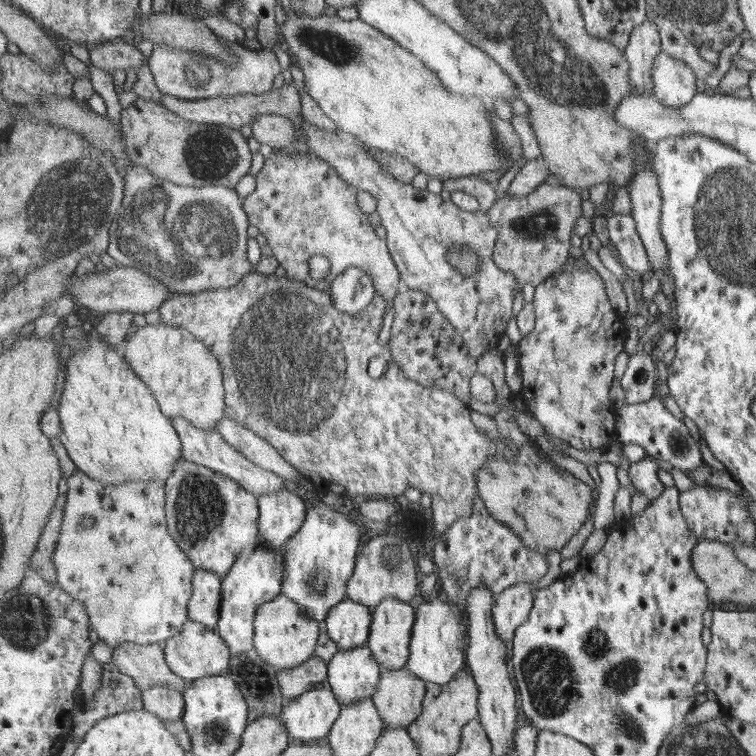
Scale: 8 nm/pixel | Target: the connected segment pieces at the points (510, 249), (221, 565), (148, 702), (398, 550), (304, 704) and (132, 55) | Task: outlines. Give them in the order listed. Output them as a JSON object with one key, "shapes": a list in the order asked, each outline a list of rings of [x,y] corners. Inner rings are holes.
{"shapes":[[[[543,183],[527,196],[499,194],[490,210],[489,218],[499,230],[499,240],[493,258],[505,271],[516,274],[517,283],[531,284],[539,289],[546,280],[560,270],[569,259],[573,226],[581,218],[581,196],[565,185]]],[[[181,458],[167,479],[166,500],[171,534],[196,568],[215,571],[223,579],[241,553],[260,544],[258,497],[236,480]]],[[[156,685],[142,692],[144,708],[159,718],[183,720],[186,708],[184,693],[167,686]]],[[[387,534],[361,547],[357,556],[356,568],[349,579],[348,597],[371,608],[377,607],[381,601],[389,597],[401,599],[406,603],[411,602],[419,588],[417,574],[419,572],[417,572],[417,564],[413,560],[409,542],[395,534]]],[[[327,680],[296,699],[287,700],[279,717],[292,741],[309,743],[329,736],[342,708]]],[[[117,40],[101,46],[90,47],[91,62],[93,66],[112,73],[116,69],[124,70],[125,68],[141,68],[143,64],[149,64],[149,58],[141,54],[141,50],[133,44]]]]}

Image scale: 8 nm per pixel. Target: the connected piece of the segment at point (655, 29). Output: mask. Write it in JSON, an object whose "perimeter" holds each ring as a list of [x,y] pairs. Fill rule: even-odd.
{"perimeter":[[[649,17],[629,39],[625,56],[631,63],[631,84],[645,96],[653,95],[653,69],[655,59],[662,51],[662,38],[659,25]]]}

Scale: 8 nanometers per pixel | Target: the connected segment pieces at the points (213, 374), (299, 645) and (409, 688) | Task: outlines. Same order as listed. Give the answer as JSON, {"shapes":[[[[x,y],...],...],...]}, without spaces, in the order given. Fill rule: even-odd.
{"shapes":[[[[146,325],[127,337],[123,352],[137,375],[152,388],[170,418],[183,416],[196,427],[216,430],[226,416],[226,391],[220,360],[191,331],[168,325]]],[[[281,593],[277,599],[265,602],[256,613],[254,649],[265,662],[277,669],[295,668],[316,654],[323,622],[313,619],[305,606]]],[[[408,666],[383,671],[372,699],[385,726],[408,727],[421,716],[428,692],[426,683]]]]}

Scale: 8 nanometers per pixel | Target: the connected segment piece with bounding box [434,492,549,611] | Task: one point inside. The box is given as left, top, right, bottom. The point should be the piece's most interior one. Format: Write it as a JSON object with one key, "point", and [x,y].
{"point":[480,548]}

